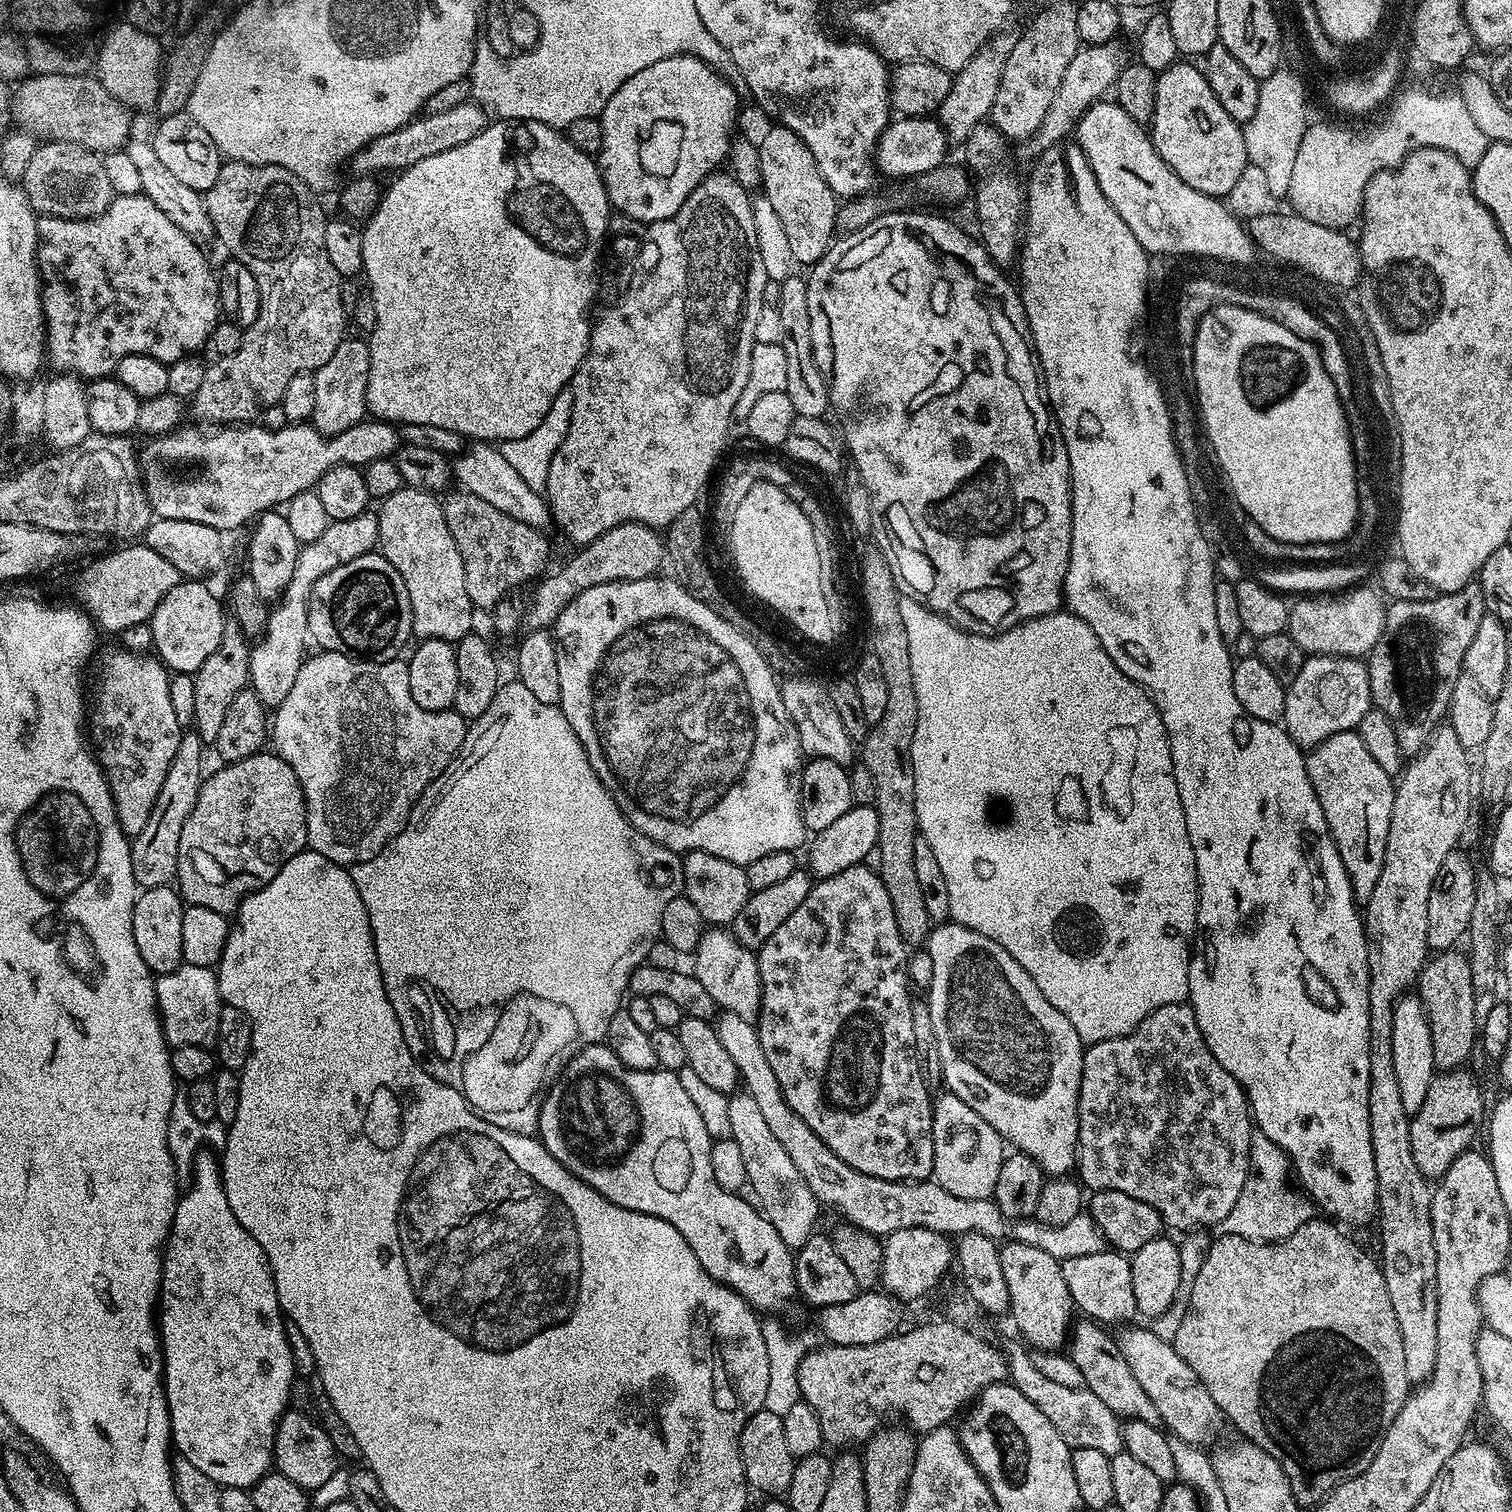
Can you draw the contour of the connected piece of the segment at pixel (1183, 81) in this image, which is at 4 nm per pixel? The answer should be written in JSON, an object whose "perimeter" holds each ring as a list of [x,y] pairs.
{"perimeter":[[[1189,62],[1172,64],[1165,72],[1157,75],[1150,135],[1152,145],[1158,150],[1160,157],[1168,163],[1170,170],[1174,170],[1174,174],[1178,174],[1182,182],[1194,186],[1194,190],[1207,196],[1227,197],[1234,182],[1238,182],[1242,170],[1249,164],[1243,127],[1237,124],[1234,118],[1230,118],[1226,110],[1222,110],[1222,102],[1214,98],[1210,82],[1206,82],[1204,74],[1194,70]]]}

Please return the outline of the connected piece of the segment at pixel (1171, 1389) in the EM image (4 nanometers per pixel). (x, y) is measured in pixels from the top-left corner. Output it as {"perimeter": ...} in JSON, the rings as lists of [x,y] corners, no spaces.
{"perimeter":[[[1132,1326],[1119,1329],[1116,1344],[1120,1347],[1122,1358],[1126,1358],[1126,1366],[1130,1366],[1134,1378],[1138,1378],[1142,1390],[1146,1390],[1150,1402],[1154,1402],[1154,1407],[1158,1409],[1160,1424],[1171,1435],[1188,1444],[1206,1445],[1204,1443],[1211,1438],[1212,1431],[1216,1428],[1216,1416],[1218,1417],[1218,1409],[1210,1398],[1206,1386],[1202,1386],[1198,1374],[1194,1374],[1194,1370],[1190,1370],[1190,1366],[1182,1362],[1171,1342],[1158,1338],[1151,1327],[1128,1327]]]}

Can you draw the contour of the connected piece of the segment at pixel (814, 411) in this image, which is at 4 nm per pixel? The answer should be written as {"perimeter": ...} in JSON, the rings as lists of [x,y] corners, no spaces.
{"perimeter":[[[803,275],[788,276],[780,284],[780,293],[777,294],[776,300],[780,305],[776,308],[776,320],[780,323],[781,336],[778,336],[778,343],[782,346],[782,350],[786,350],[786,390],[784,393],[790,398],[791,404],[798,416],[802,418],[824,418],[829,415],[830,405],[828,402],[828,383],[822,374],[822,370],[818,370],[818,366],[814,362],[814,350],[810,342],[810,306],[806,302],[806,294],[808,293],[808,281]]]}

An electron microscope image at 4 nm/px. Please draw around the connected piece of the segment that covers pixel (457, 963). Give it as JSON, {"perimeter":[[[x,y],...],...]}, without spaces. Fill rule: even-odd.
{"perimeter":[[[518,682],[501,683],[500,689],[502,689],[502,694],[529,695],[520,700],[520,702],[522,702],[520,708],[516,708],[516,710],[512,712],[510,718],[496,718],[494,724],[487,724],[485,726],[480,725],[477,721],[471,723],[468,729],[468,737],[463,747],[460,748],[460,753],[448,763],[443,774],[434,782],[430,782],[428,789],[420,795],[420,801],[412,808],[412,815],[409,816],[408,823],[405,824],[404,829],[378,854],[374,854],[374,858],[370,858],[361,864],[351,865],[350,875],[352,878],[352,885],[356,887],[361,902],[366,906],[368,930],[370,939],[374,942],[374,950],[376,951],[376,967],[382,974],[384,995],[390,998],[393,1017],[400,1024],[400,1035],[403,1044],[408,1048],[408,1051],[416,1057],[425,1073],[431,1076],[433,1081],[447,1084],[449,1089],[452,1090],[461,1090],[464,1093],[465,1101],[467,1101],[487,1123],[494,1125],[498,1130],[517,1132],[521,1138],[528,1138],[540,1127],[540,1105],[537,1103],[538,1097],[542,1092],[540,1083],[543,1082],[544,1075],[551,1070],[552,1063],[554,1063],[575,1040],[581,1040],[579,1043],[587,1046],[589,1044],[601,1043],[601,1041],[607,1037],[610,1018],[615,1012],[621,1011],[622,1005],[625,1003],[630,974],[647,961],[648,955],[650,954],[650,946],[654,946],[654,942],[661,939],[660,927],[662,926],[662,913],[666,910],[666,905],[669,904],[675,896],[681,895],[684,891],[684,865],[681,857],[677,855],[677,853],[672,852],[666,846],[662,846],[650,838],[646,838],[646,834],[642,834],[638,831],[634,825],[625,818],[622,814],[622,810],[616,804],[615,798],[608,793],[608,787],[600,781],[598,774],[594,774],[594,770],[588,761],[586,750],[578,742],[578,738],[574,734],[570,722],[566,722],[563,712],[560,711],[557,705],[538,702],[538,698],[534,698],[534,694],[530,694],[530,690],[526,690],[526,686],[522,686]],[[474,941],[480,941],[480,950],[482,952],[481,956],[476,958],[474,958],[474,952],[476,950]],[[442,986],[454,986],[454,988],[460,986],[460,988],[464,988],[464,990],[468,990],[468,986],[470,986],[470,988],[476,990],[476,994],[480,994],[480,998],[474,1000],[472,996],[456,998],[456,996],[432,994],[432,992],[438,992],[438,988],[442,988]],[[482,994],[500,994],[500,996],[494,998],[494,1000],[488,1000],[488,998],[482,1000]]]}

